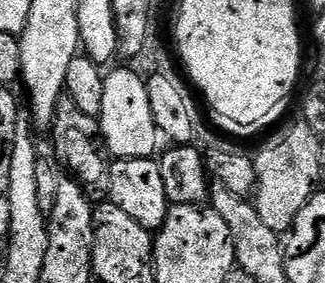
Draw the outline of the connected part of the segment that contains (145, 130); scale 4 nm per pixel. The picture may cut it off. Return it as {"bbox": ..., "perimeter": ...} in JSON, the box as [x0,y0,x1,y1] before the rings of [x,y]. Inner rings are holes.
{"bbox":[99,70,159,159],"perimeter":[[[112,70],[105,74],[103,112],[99,119],[105,149],[114,159],[154,157],[158,153],[159,131],[155,116],[151,116],[151,96],[147,96],[146,79],[133,70]]]}

